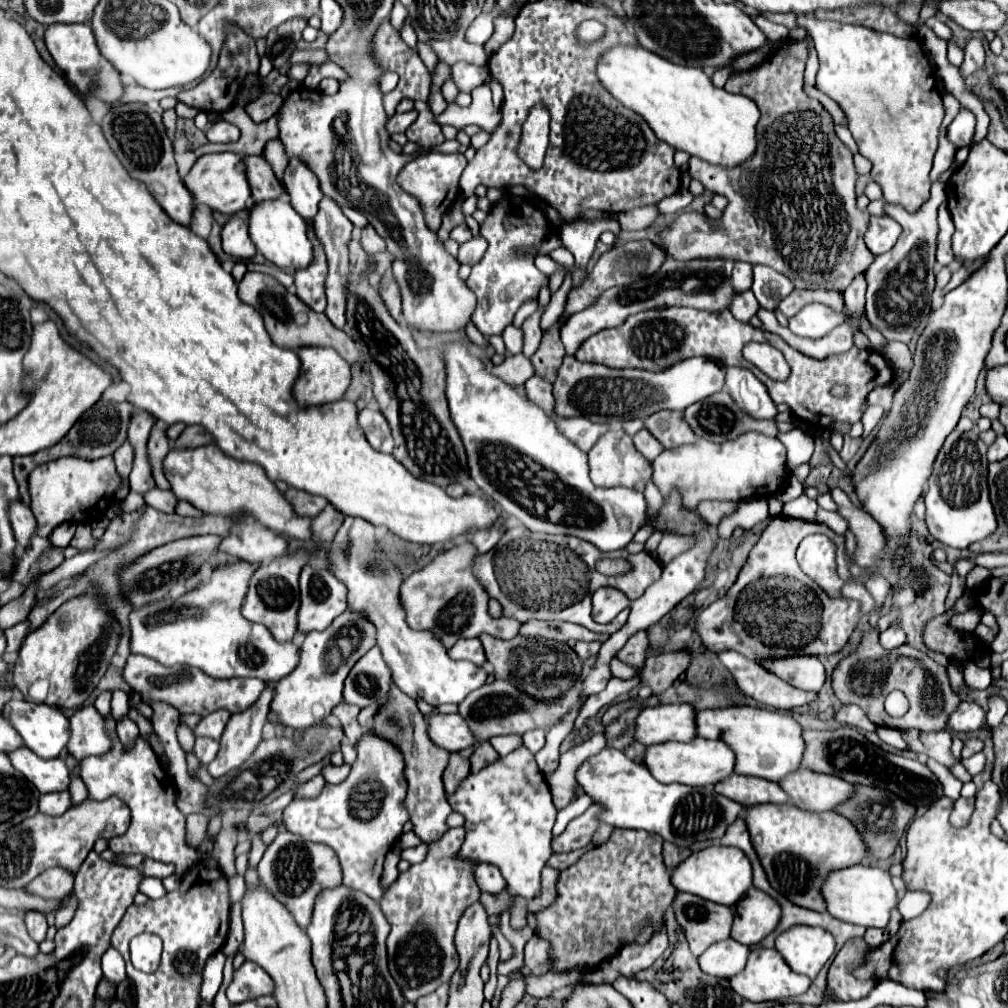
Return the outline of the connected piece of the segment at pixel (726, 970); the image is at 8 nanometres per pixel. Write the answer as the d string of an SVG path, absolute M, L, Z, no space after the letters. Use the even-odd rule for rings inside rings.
M721 940L715 942L699 956L699 966L705 974L717 976L717 978L731 978L735 972L743 970L743 964L747 962L749 948L735 942L735 940Z

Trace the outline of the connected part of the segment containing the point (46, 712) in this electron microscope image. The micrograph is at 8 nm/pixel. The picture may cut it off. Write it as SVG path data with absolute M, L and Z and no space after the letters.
M13 698L3 706L1 716L5 720L11 722L11 726L19 732L19 736L23 738L23 744L33 750L37 756L41 758L57 758L61 750L65 750L65 744L69 740L69 720L67 716L53 706L47 704L35 704L35 702L27 702L27 700L19 700Z

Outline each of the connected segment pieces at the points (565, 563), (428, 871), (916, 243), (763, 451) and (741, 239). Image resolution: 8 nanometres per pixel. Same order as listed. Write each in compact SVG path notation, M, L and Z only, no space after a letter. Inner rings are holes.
M523 526L509 528L495 548L487 554L475 558L475 576L485 586L491 598L499 600L503 606L503 616L515 618L519 622L529 620L561 620L581 624L595 632L613 634L627 622L629 610L623 610L613 622L597 624L591 618L591 596L599 586L613 586L627 594L629 600L637 600L647 586L661 578L663 566L649 552L629 554L625 548L615 552L601 552L591 542L575 538L575 536L551 536L551 534L533 534ZM599 558L629 558L635 566L631 574L625 576L601 576L595 570L595 562Z
M449 828L439 840L427 844L427 860L401 872L381 898L381 910L391 924L391 934L387 938L389 970L409 1002L415 1002L449 982L449 976L459 964L453 942L457 922L481 896L473 864L468 859L459 858L463 840L463 828Z
M935 184L933 186L933 198L923 204L923 208L915 214L909 214L907 210L903 210L901 206L897 204L885 204L885 212L889 216L893 216L901 226L903 226L903 232L897 240L897 244L891 248L891 252L883 254L883 256L877 256L873 260L873 264L867 268L865 276L867 276L867 304L865 304L865 312L867 312L867 318L869 322L875 326L875 328L895 328L895 330L915 330L921 320L931 312L931 292L935 288L935 246L937 246L937 232L939 232L939 226L937 226L937 208L939 204L945 200L945 186L943 184Z
M745 432L743 436L737 436L735 440L713 444L709 440L697 438L693 444L685 444L679 448L663 450L653 460L653 484L659 488L663 498L669 496L669 492L677 490L681 494L681 502L689 510L697 510L697 504L703 500L745 500L745 498L769 498L777 494L789 478L787 468L787 452L785 446L777 438L763 436L759 432Z
M807 38L781 40L775 54L769 56L759 68L729 76L725 90L751 98L761 112L761 120L757 124L757 150L749 160L735 168L713 166L697 156L689 160L691 178L701 180L707 190L723 194L729 204L719 220L711 220L701 212L681 212L671 226L663 228L657 246L669 258L727 258L733 262L743 260L749 264L765 264L791 278L795 288L829 288L837 292L845 290L847 284L851 284L851 280L855 278L855 274L859 274L851 270L851 256L857 242L867 230L869 214L857 210L855 206L857 172L853 166L853 154L837 138L831 114L819 104L819 100L809 98L801 88L807 56ZM815 146L817 164L809 156Z

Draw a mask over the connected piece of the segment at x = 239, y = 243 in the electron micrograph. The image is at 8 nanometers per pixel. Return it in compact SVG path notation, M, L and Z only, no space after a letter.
M237 216L229 218L229 222L223 226L221 238L223 238L223 250L229 256L253 258L257 254L253 242L249 238L249 232L247 232L247 222Z

